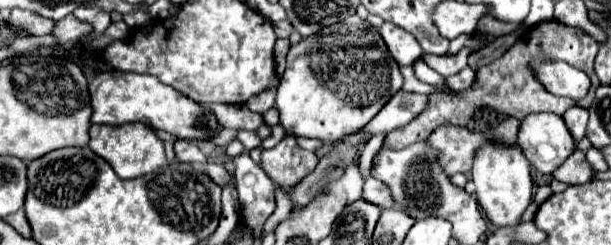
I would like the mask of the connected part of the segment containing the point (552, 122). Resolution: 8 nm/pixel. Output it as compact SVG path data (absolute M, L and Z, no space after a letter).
M550 112L530 114L520 122L518 146L542 174L552 174L576 148L564 120Z

